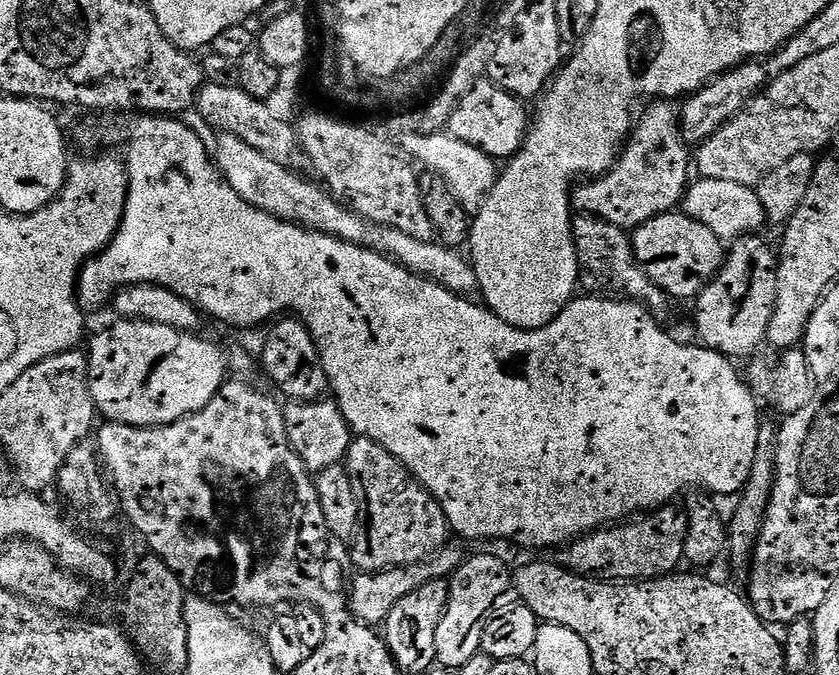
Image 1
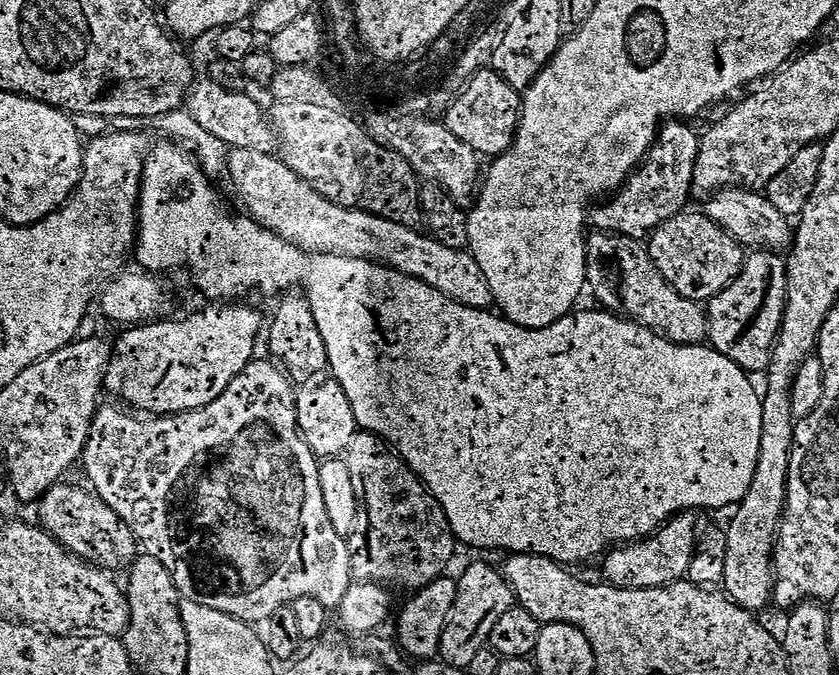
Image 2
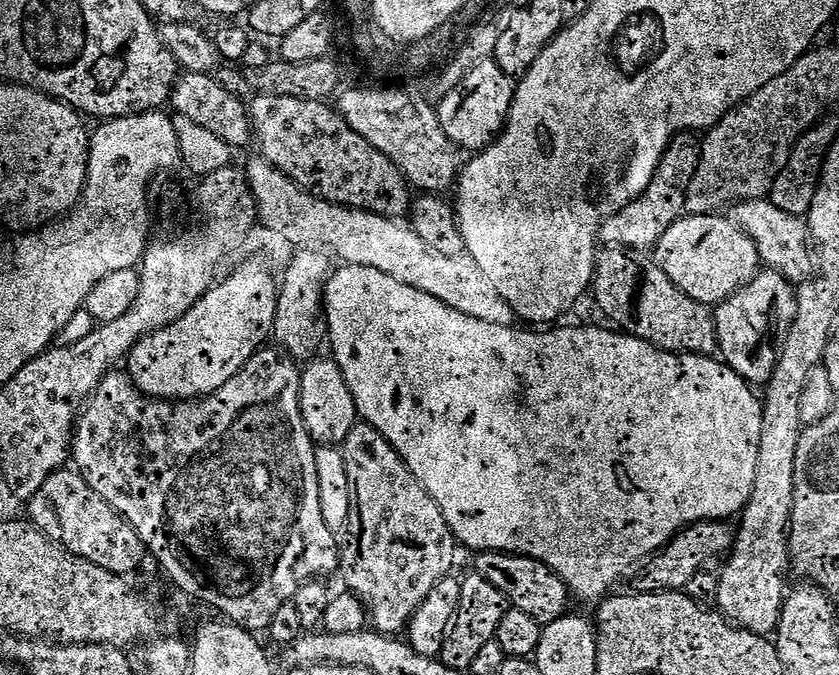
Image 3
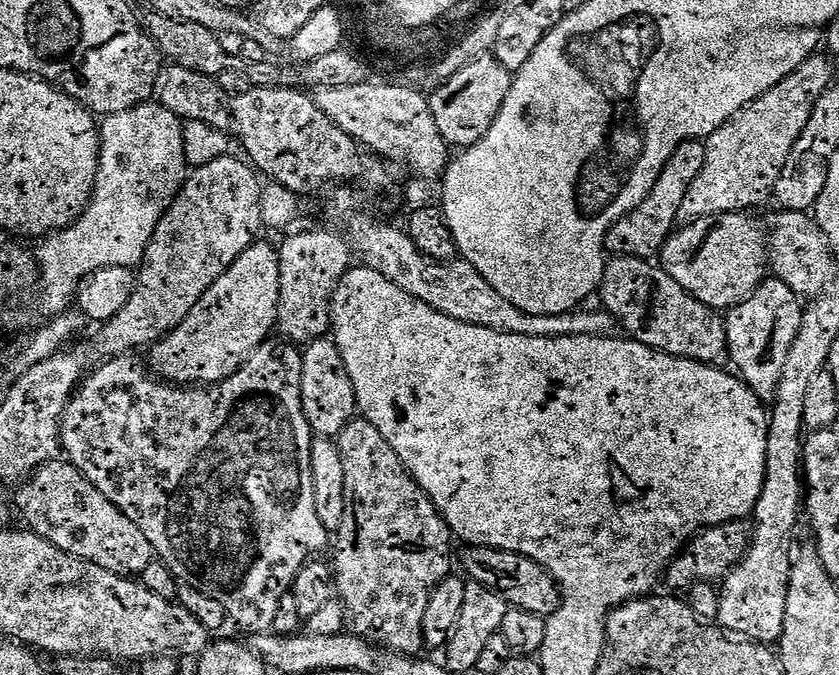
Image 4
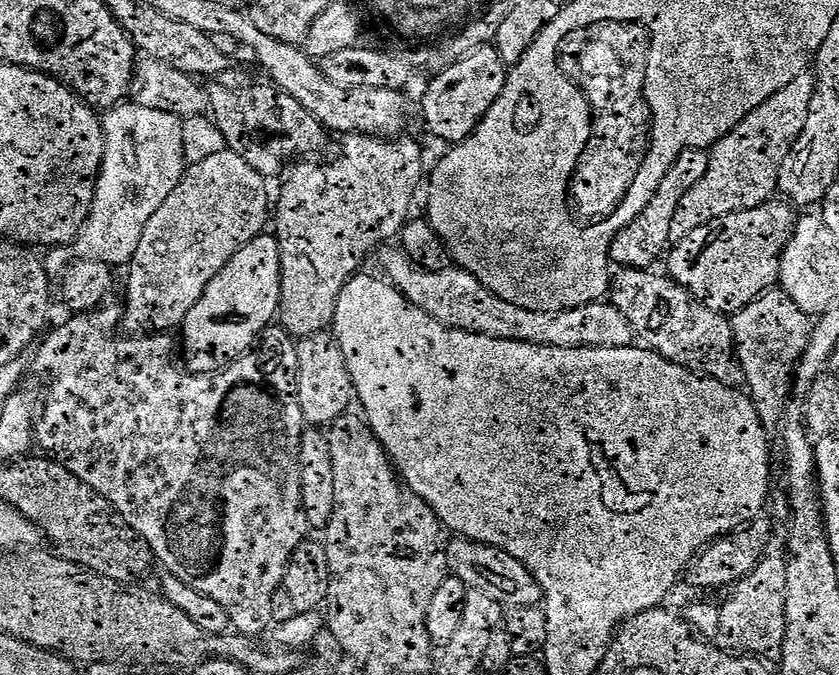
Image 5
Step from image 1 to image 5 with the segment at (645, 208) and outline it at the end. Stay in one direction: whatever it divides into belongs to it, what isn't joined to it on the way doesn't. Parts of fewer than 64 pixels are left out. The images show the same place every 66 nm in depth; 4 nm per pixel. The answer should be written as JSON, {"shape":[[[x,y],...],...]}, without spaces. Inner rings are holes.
{"shape":[[[688,148],[676,159],[674,166],[664,172],[658,190],[654,190],[654,198],[646,202],[646,210],[634,218],[626,227],[612,239],[610,260],[620,268],[647,268],[651,269],[656,259],[663,257],[670,248],[670,222],[674,222],[674,214],[682,198],[686,198],[689,190],[694,190],[698,182],[702,182],[708,169],[708,152],[703,148]]]}

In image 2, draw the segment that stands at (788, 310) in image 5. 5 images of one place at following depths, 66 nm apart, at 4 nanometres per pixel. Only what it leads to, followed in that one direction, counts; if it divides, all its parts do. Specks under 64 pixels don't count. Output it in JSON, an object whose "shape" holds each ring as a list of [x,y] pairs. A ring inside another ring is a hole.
{"shape":[[[752,250],[745,255],[744,264],[740,267],[740,273],[732,279],[727,286],[722,289],[715,298],[707,301],[706,311],[708,313],[708,339],[707,343],[718,354],[722,354],[725,360],[734,362],[740,368],[744,369],[749,374],[767,373],[768,363],[772,361],[772,348],[776,344],[776,336],[780,333],[780,326],[782,318],[784,317],[784,310],[786,308],[786,298],[788,297],[788,266],[783,255],[777,254],[775,251],[769,250]]]}

